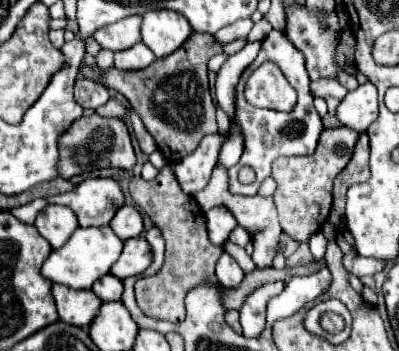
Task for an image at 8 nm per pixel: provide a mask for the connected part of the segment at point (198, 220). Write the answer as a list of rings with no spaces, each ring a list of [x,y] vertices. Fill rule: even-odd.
[[[167,163],[163,169],[159,169],[157,177],[153,181],[145,181],[143,177],[133,177],[131,179],[131,185],[129,185],[129,191],[131,191],[131,197],[133,201],[153,219],[153,223],[161,229],[163,237],[165,237],[165,265],[161,267],[161,271],[153,277],[141,277],[137,283],[135,283],[135,295],[137,295],[137,305],[141,307],[141,311],[149,317],[155,317],[155,319],[171,319],[171,321],[177,321],[183,317],[183,299],[185,299],[185,293],[193,287],[193,285],[199,285],[201,281],[209,279],[213,283],[217,283],[215,279],[215,263],[217,259],[221,257],[223,253],[223,247],[217,247],[217,245],[211,245],[211,241],[207,239],[207,227],[205,227],[205,215],[201,211],[201,207],[197,205],[197,201],[189,195],[185,195],[177,183],[177,177],[171,169],[171,163]]]

